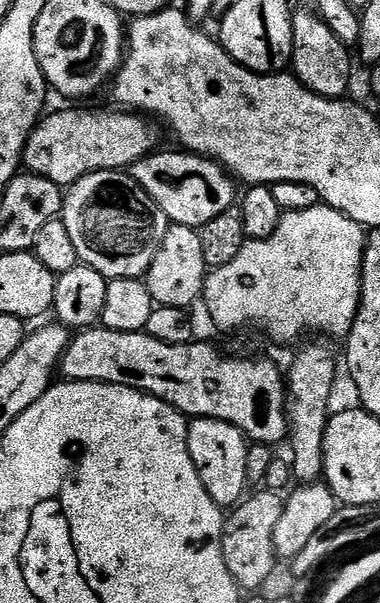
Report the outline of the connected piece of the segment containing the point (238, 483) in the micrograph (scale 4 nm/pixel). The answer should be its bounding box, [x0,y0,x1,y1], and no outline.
[188,418,249,509]

